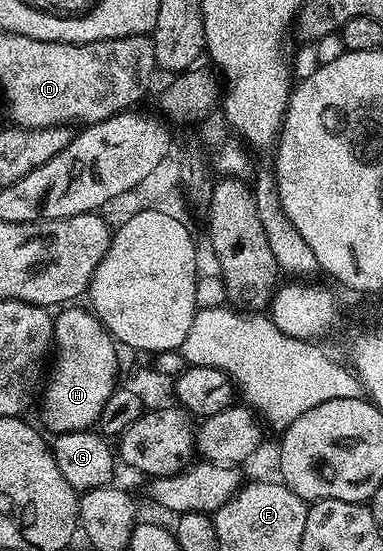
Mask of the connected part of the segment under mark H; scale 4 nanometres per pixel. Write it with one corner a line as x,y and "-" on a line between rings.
78,305
67,306
65,309
59,310
62,312
54,315
54,341
52,344
54,368
48,371
48,378
45,380
44,390
41,392
41,395
43,394
43,424
41,423
41,426
47,432
50,430
50,433
54,435
93,428
100,417
100,409
104,409
104,401
108,401
108,397
116,389
114,378
118,375
118,355
114,352
115,340
92,310
74,306

